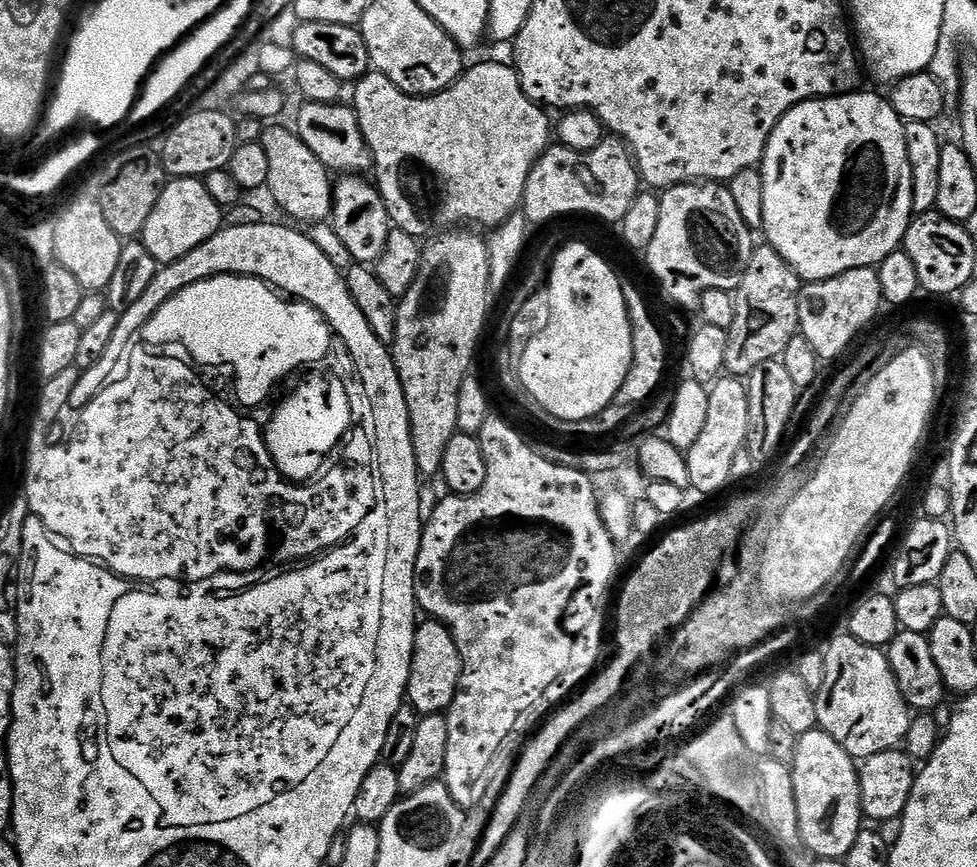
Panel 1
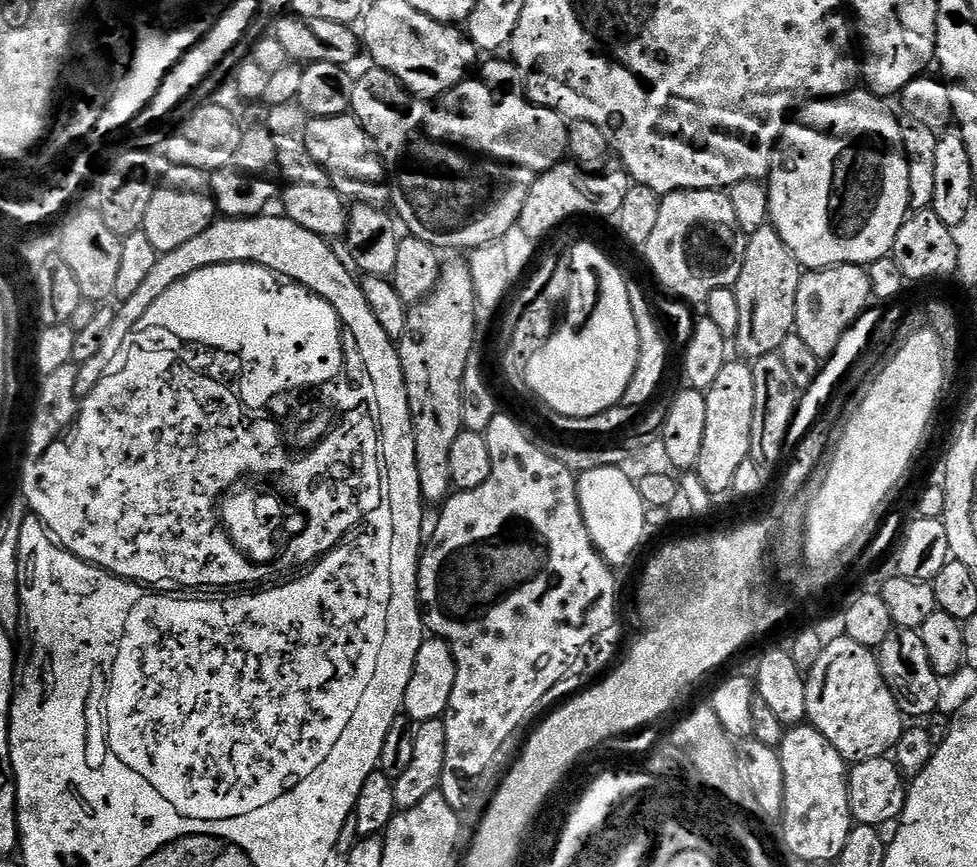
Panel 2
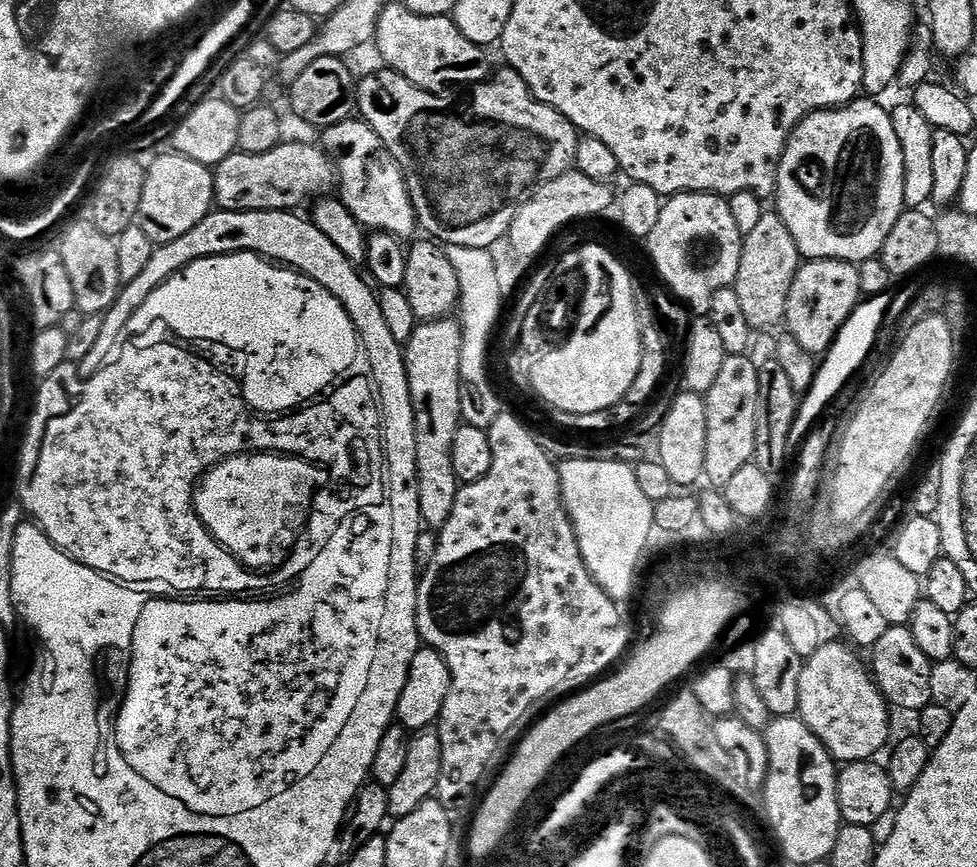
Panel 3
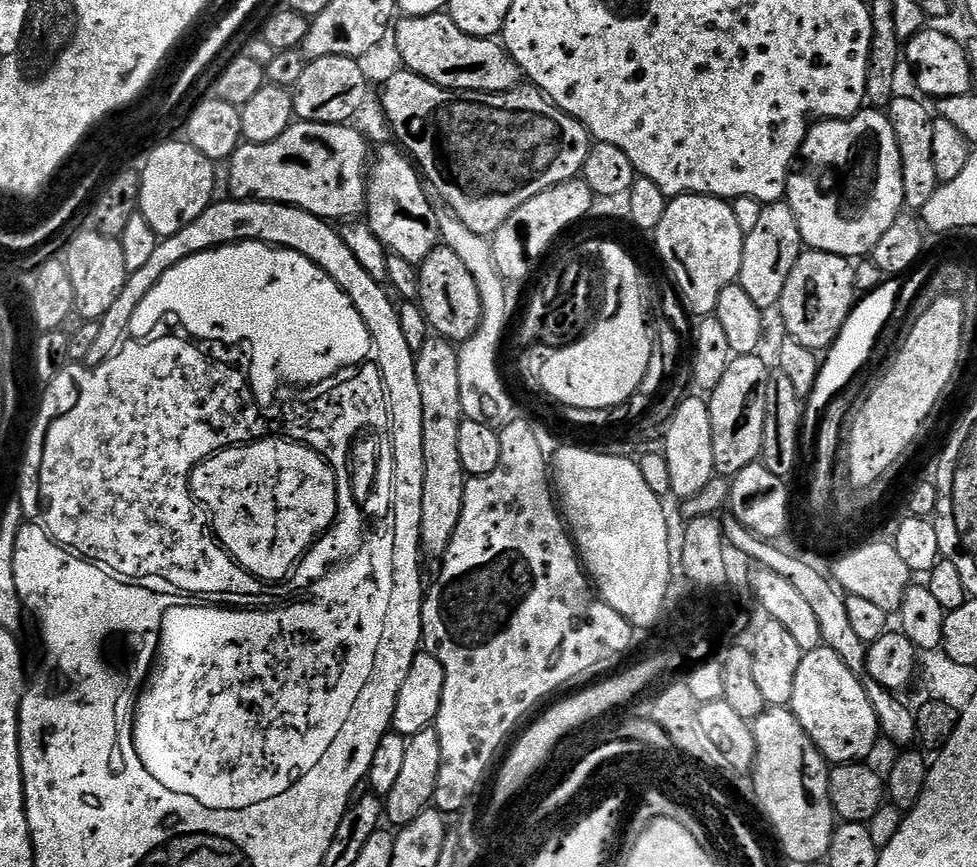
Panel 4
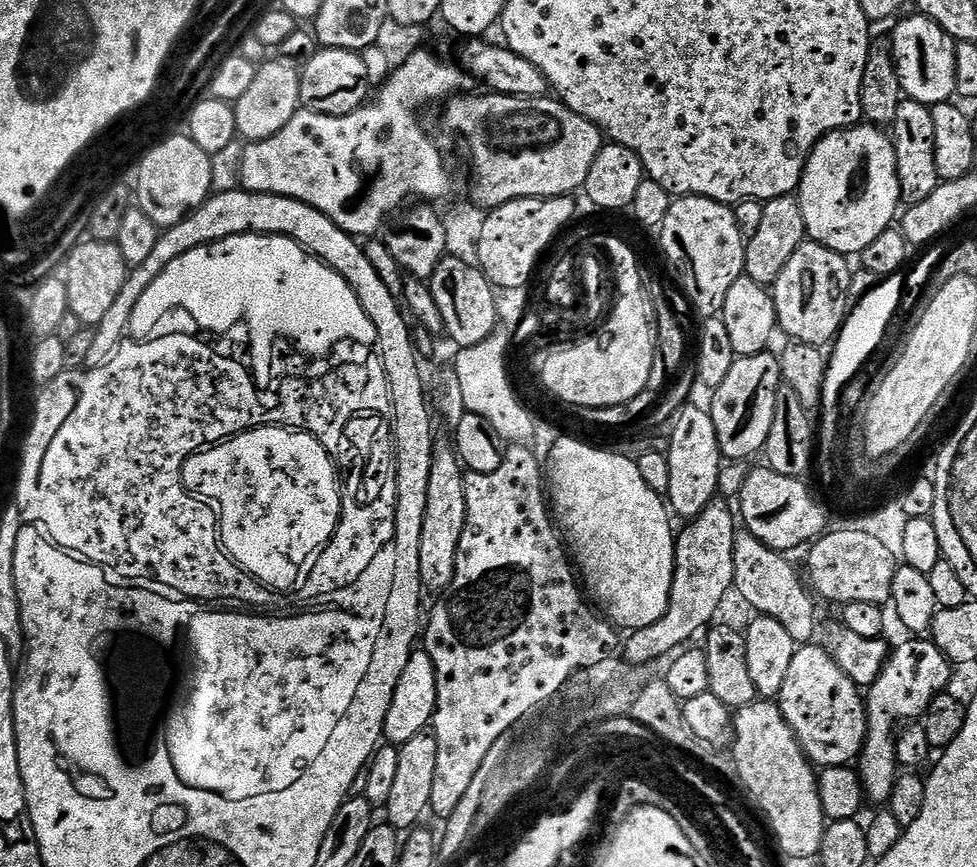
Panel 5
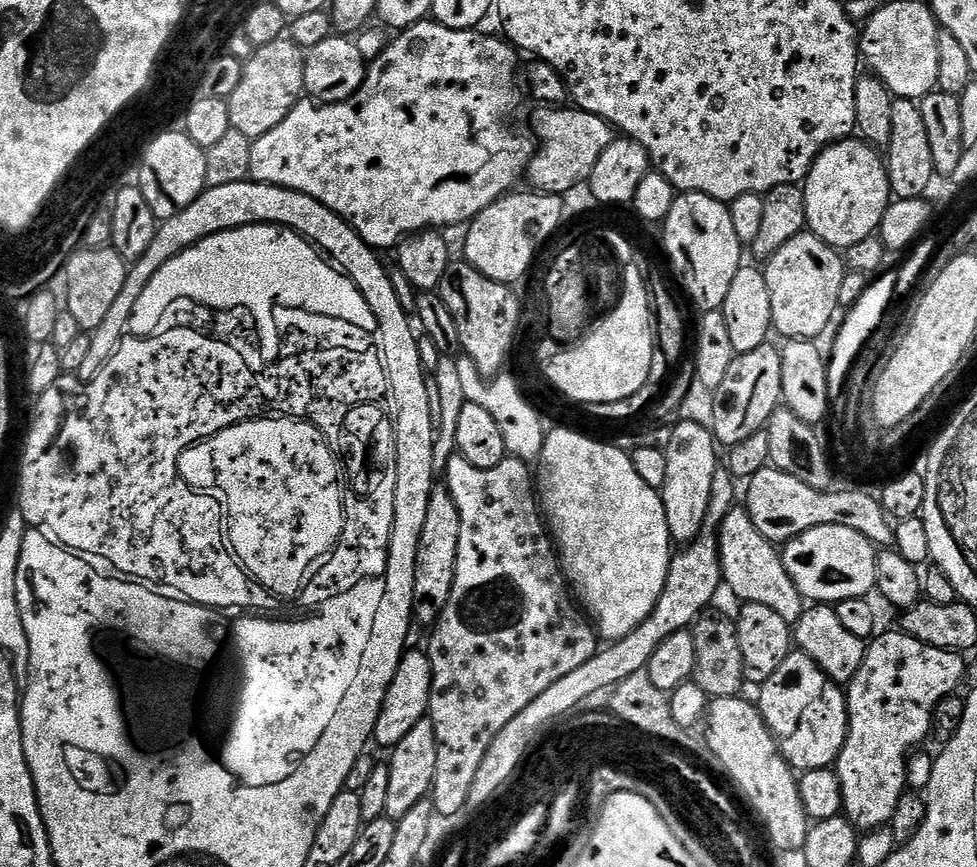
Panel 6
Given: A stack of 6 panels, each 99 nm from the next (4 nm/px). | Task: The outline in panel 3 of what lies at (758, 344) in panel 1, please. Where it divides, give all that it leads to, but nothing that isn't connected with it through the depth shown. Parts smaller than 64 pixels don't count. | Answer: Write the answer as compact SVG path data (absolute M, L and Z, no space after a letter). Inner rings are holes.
M765 210L756 229L750 230L750 234L742 239L742 258L738 262L734 287L746 318L754 330L772 328L775 324L783 325L790 286L794 286L794 278L802 263L798 242L794 242L794 234L790 234L786 222L782 222L780 213L775 210Z

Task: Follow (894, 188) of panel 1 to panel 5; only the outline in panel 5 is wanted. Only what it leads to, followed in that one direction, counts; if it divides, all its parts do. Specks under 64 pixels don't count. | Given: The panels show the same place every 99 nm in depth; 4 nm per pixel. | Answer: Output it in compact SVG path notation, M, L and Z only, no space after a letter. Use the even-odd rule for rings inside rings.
M867 122L842 128L839 132L830 132L812 147L804 162L798 199L807 239L811 243L826 246L845 258L859 257L860 252L866 250L866 246L870 246L874 238L878 238L878 234L893 227L902 208L892 141L880 132L883 131L879 127Z

